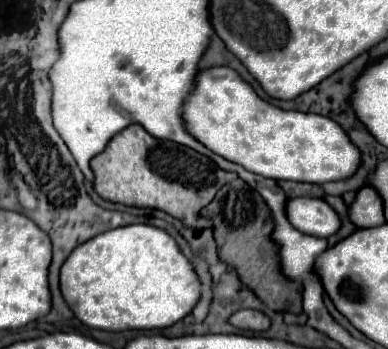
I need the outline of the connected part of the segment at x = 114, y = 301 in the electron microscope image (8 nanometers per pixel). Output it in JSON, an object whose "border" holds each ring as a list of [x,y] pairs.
{"border":[[[126,225],[78,245],[60,267],[60,291],[74,317],[92,329],[164,329],[194,309],[200,281],[164,229]]]}

